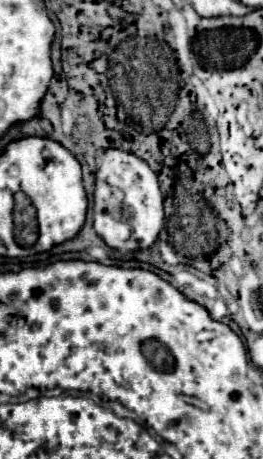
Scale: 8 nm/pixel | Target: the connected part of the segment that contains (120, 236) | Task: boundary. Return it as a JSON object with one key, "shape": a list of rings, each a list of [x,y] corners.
{"shape":[[[120,149],[104,151],[94,191],[94,229],[104,243],[122,253],[136,253],[156,243],[164,227],[164,197],[156,173],[146,161]]]}

